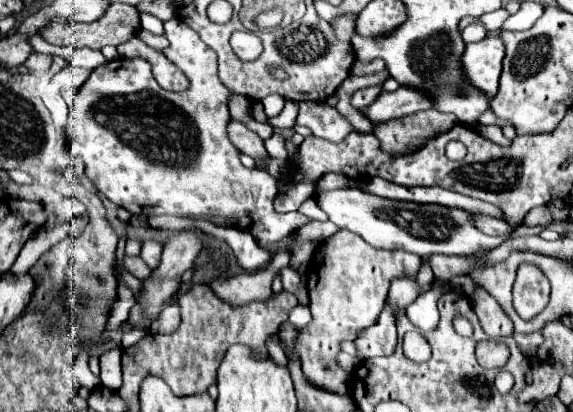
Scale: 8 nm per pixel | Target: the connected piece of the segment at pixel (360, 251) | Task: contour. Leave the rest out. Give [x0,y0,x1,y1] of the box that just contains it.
[297,229,423,395]

